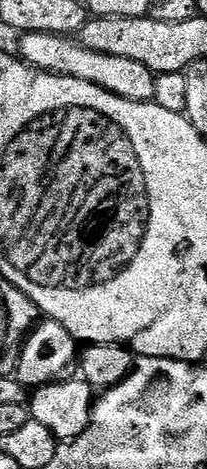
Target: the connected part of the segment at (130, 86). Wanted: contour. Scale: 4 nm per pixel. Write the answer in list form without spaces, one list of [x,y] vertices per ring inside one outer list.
[[[31,31],[22,34],[20,39],[20,58],[38,71],[75,77],[79,81],[91,81],[91,85],[99,85],[99,89],[107,89],[127,101],[148,103],[154,98],[157,75],[147,69],[147,65],[139,65],[139,61],[130,61],[128,57],[111,57],[107,53],[95,53],[80,42],[72,41],[63,35]]]

